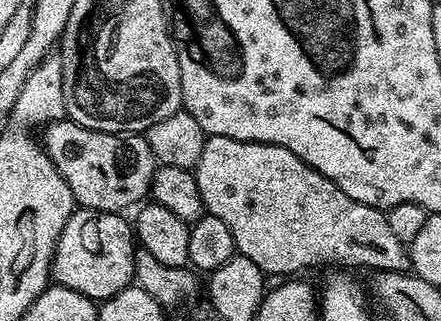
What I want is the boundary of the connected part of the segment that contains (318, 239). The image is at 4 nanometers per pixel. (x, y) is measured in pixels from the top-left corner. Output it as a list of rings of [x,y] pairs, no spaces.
[[[209,135],[204,140],[202,157],[198,157],[194,174],[205,212],[230,225],[237,252],[250,257],[250,261],[254,261],[265,276],[292,277],[304,273],[307,267],[320,267],[323,263],[372,267],[373,272],[409,270],[405,244],[390,233],[387,214],[381,208],[362,205],[362,201],[346,197],[346,193],[342,193],[330,177],[306,165],[306,161],[290,153],[290,149],[282,149],[273,143],[251,143],[234,137]]]

